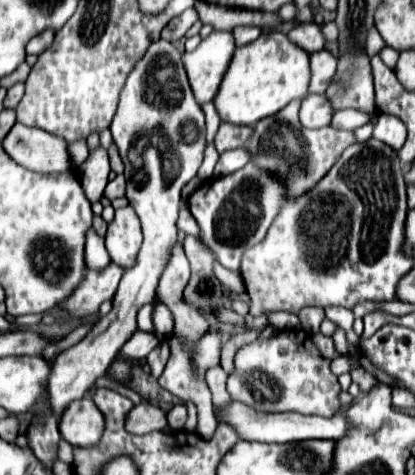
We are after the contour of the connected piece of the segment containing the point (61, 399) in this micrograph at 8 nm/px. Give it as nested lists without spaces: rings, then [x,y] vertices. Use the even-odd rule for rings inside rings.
[[[154,42],[138,66],[134,66],[122,90],[110,130],[126,166],[126,198],[142,222],[144,244],[136,256],[136,264],[122,276],[112,310],[102,316],[78,344],[60,352],[52,362],[48,376],[48,400],[58,416],[72,400],[84,398],[88,388],[92,388],[92,384],[106,374],[120,348],[138,330],[138,310],[144,304],[154,302],[158,280],[172,258],[172,248],[178,238],[176,220],[180,192],[196,176],[204,158],[204,112],[190,90],[186,70],[182,66],[182,54],[170,42]]]

